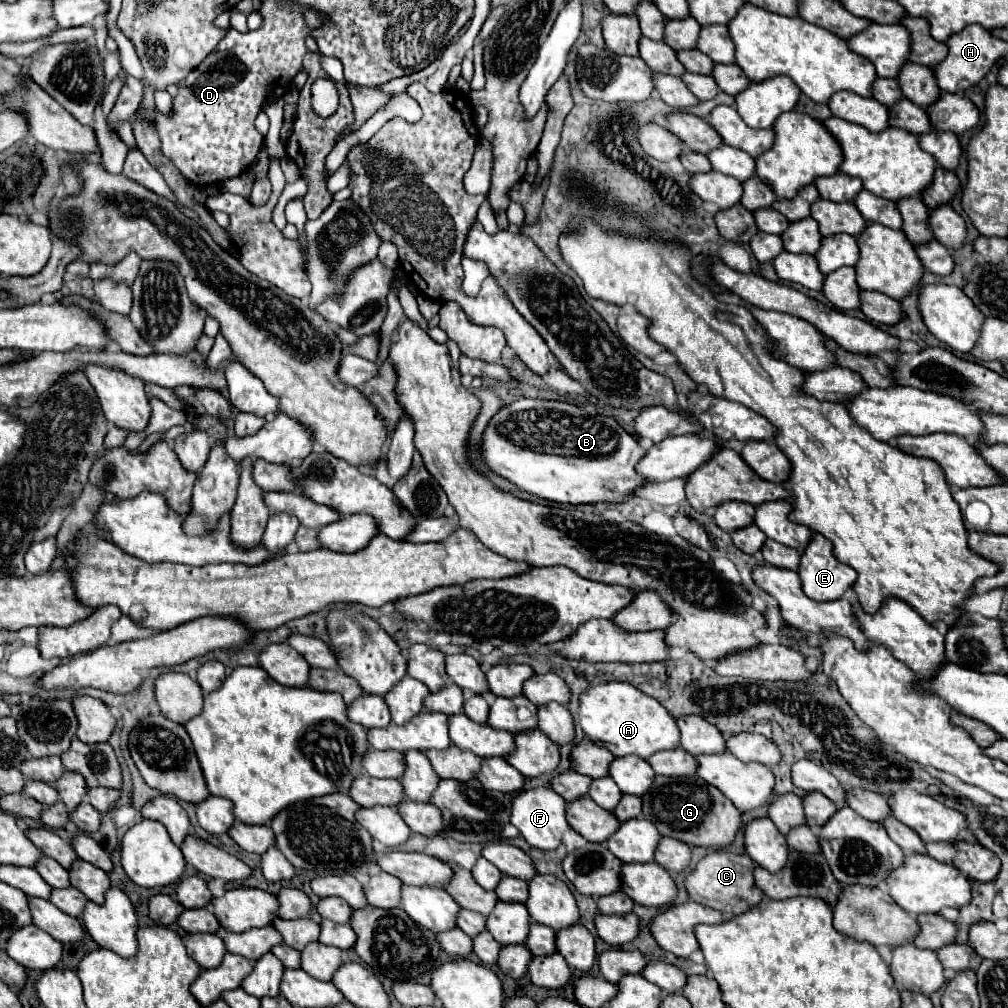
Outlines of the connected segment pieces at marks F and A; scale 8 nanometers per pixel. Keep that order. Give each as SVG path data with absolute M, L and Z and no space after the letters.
M530 788L530 790L520 790L514 800L512 800L512 814L510 822L520 830L522 838L540 850L554 850L560 844L560 838L570 826L566 824L566 800L558 796L552 788Z
M604 682L604 684L594 684L590 688L586 688L580 696L578 696L578 724L584 730L584 734L598 746L604 746L606 750L610 750L614 756L628 756L628 754L636 754L640 758L648 758L654 752L660 750L672 750L678 748L680 742L680 732L678 726L674 722L674 718L666 712L666 708L646 696L644 692L640 692L638 688L634 688L628 682Z

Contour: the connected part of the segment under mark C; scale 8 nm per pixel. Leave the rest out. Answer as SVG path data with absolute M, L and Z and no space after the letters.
M716 850L706 854L696 864L696 868L686 876L684 886L694 902L710 906L726 916L736 916L760 904L762 900L762 890L754 886L752 872L754 872L754 862L750 860L748 854L732 854L728 850Z

